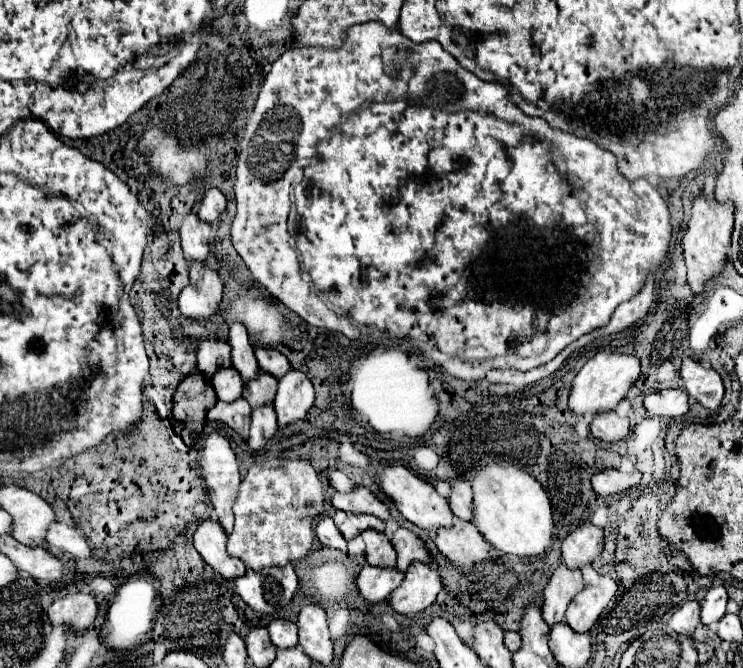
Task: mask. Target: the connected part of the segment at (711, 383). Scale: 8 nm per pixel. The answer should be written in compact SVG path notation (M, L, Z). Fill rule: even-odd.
M684 358L680 366L680 378L684 380L684 388L690 398L700 402L708 410L716 410L724 396L722 378L716 370L706 370L700 360Z

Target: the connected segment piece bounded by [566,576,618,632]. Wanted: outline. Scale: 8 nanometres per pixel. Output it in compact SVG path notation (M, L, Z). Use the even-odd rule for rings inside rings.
M602 576L598 586L586 586L568 606L566 622L574 632L590 632L598 616L616 596L616 582L610 576Z

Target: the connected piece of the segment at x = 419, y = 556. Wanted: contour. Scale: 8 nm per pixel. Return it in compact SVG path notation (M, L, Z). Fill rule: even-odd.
M398 528L392 536L390 536L390 542L398 554L398 564L396 568L400 572L406 572L406 568L412 564L412 562L424 562L424 564L430 564L430 552L426 548L426 544L416 536L412 534L410 530L406 528Z

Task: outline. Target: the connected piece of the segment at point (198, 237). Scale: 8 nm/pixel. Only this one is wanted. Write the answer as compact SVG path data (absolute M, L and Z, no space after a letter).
M188 214L180 226L180 236L186 262L206 262L210 252L210 226L198 220L196 214Z

